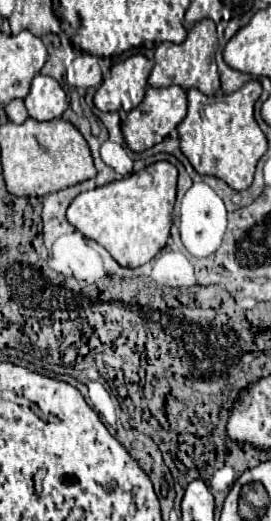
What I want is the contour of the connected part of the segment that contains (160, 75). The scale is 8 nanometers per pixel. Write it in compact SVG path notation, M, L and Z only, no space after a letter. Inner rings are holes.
M211 19L199 21L195 27L189 29L187 39L179 45L175 43L161 43L155 51L155 67L149 75L151 87L169 87L179 85L183 89L199 89L208 97L212 97L219 91L219 73L215 63L215 51L217 51L216 24Z

